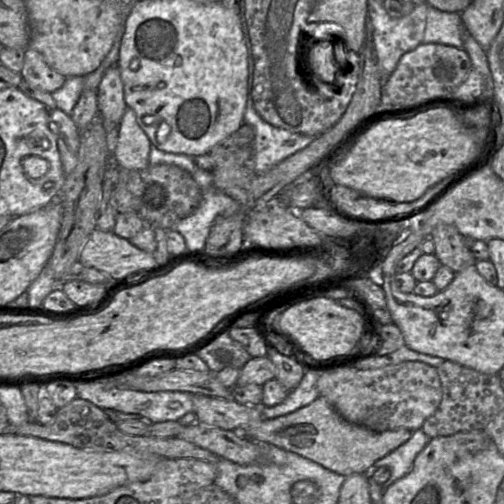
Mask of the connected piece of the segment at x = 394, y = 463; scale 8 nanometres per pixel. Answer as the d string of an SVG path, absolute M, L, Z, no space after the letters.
M421 429L413 431L411 438L406 443L373 464L376 469L386 466L391 470L391 476L381 485L383 494L394 482L410 472L415 458L430 440L431 438Z

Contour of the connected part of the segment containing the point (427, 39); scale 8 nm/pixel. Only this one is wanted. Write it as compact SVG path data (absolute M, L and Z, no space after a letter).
M429 6L422 43L443 44L464 49L460 13L444 12Z

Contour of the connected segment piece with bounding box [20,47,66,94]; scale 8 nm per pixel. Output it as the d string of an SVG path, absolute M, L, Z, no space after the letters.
M29 47L25 48L20 74L29 85L50 94L61 88L66 79L54 70L39 52Z

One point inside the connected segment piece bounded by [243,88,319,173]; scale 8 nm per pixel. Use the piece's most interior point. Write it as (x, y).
(271, 145)

